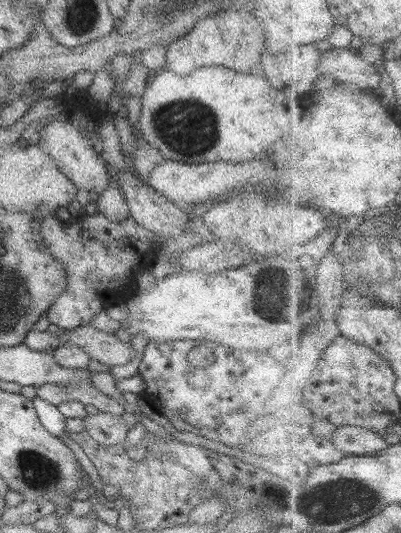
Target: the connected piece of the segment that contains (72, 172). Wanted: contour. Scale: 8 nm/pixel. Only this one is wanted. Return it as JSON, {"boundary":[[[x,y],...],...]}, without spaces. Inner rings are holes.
{"boundary":[[[50,121],[41,126],[39,135],[40,140],[37,142],[37,146],[52,159],[56,168],[64,176],[67,176],[76,188],[83,188],[87,192],[94,190],[94,192],[100,194],[111,184],[104,160],[100,157],[100,154],[94,151],[91,142],[84,138],[75,126],[62,121]]]}

